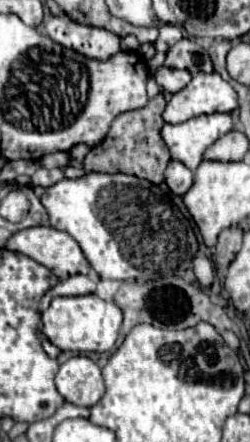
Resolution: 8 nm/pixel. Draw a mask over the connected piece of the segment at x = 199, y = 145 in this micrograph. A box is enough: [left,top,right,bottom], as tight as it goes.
[161,113,233,171]

